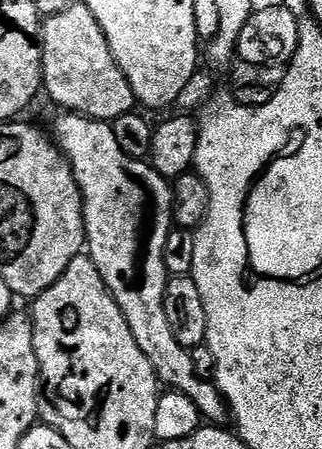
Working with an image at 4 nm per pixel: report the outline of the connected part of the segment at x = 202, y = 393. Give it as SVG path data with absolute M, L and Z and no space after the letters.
M60 113L56 124L50 127L54 142L64 153L64 158L72 164L72 172L76 184L84 198L84 233L86 251L94 261L102 281L108 292L114 297L118 309L122 309L122 317L126 317L126 325L130 325L130 333L134 333L134 341L138 341L138 349L146 353L146 361L154 365L156 377L165 388L184 394L197 406L201 416L209 424L220 425L229 418L228 404L224 395L216 388L215 382L198 377L194 373L192 353L189 348L178 345L178 337L174 337L174 329L170 329L170 321L166 317L164 294L170 278L164 260L166 237L173 230L172 218L172 184L155 171L151 162L133 159L122 151L118 140L112 132L113 124L98 119L88 119L75 113Z

